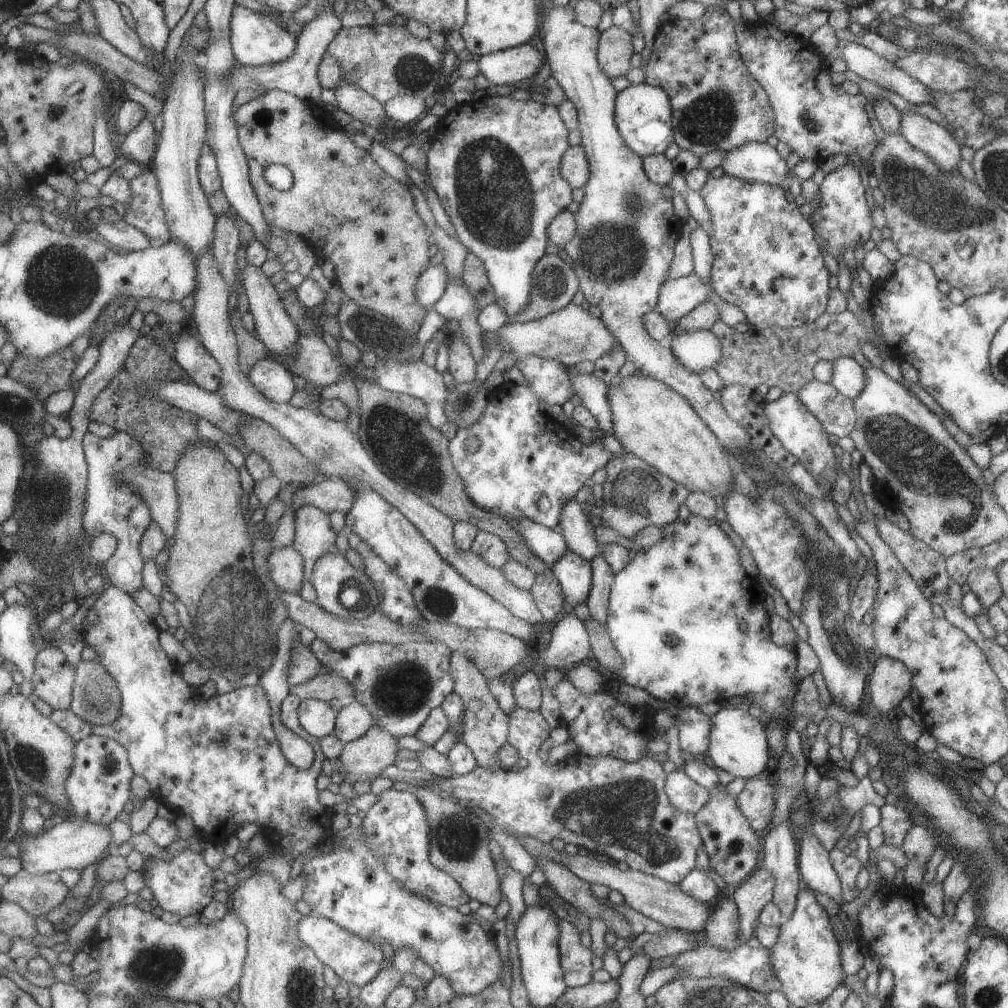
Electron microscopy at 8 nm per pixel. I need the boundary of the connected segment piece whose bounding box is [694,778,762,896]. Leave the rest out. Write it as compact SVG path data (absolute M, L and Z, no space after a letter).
M725 778L717 786L709 788L709 800L703 804L703 808L699 808L694 818L710 867L727 885L727 891L723 891L723 895L730 896L749 874L753 874L751 870L755 867L757 856L761 854L762 842L735 806L735 796L727 794L724 780Z

